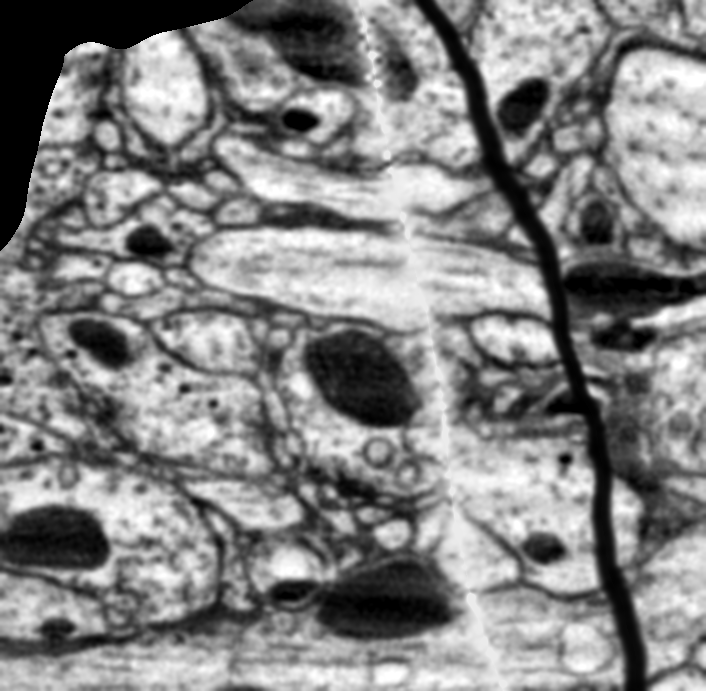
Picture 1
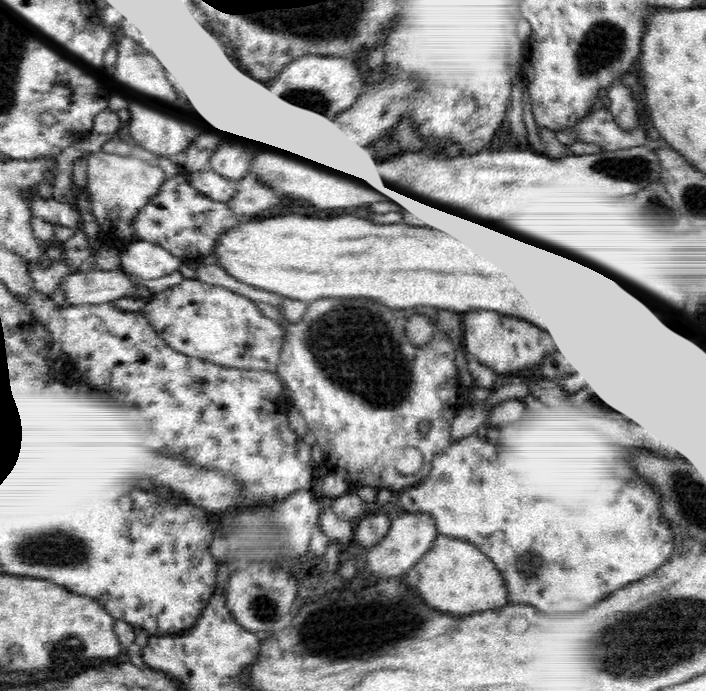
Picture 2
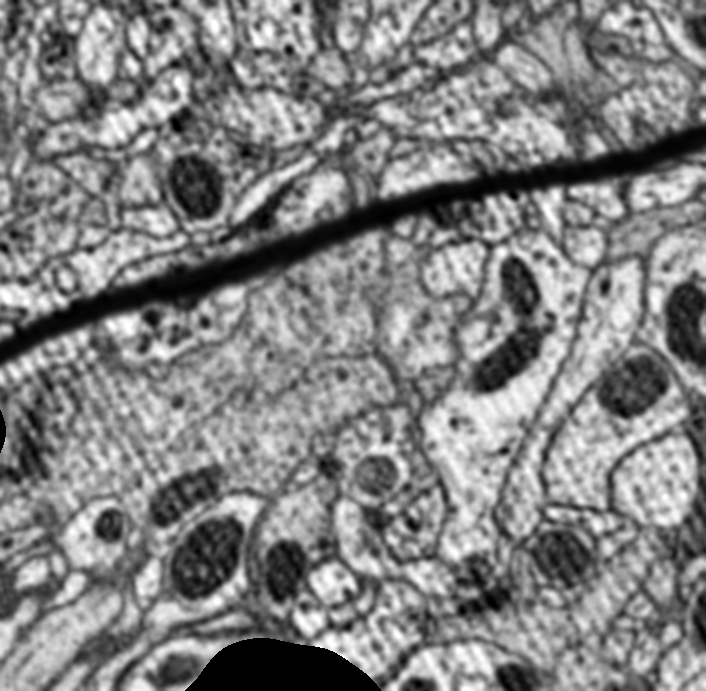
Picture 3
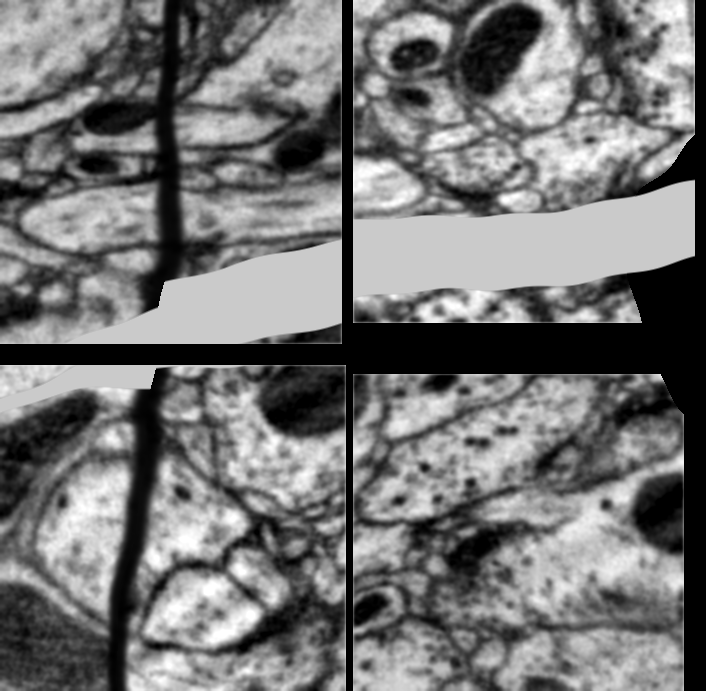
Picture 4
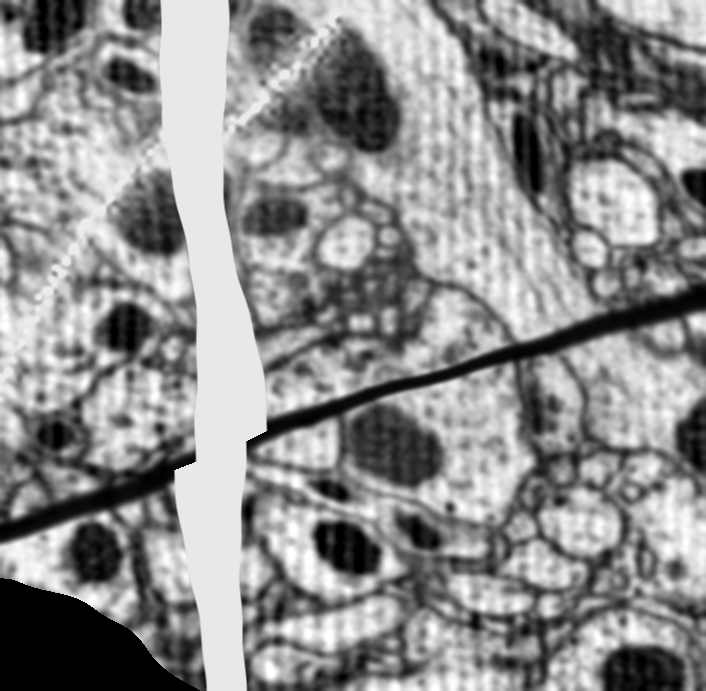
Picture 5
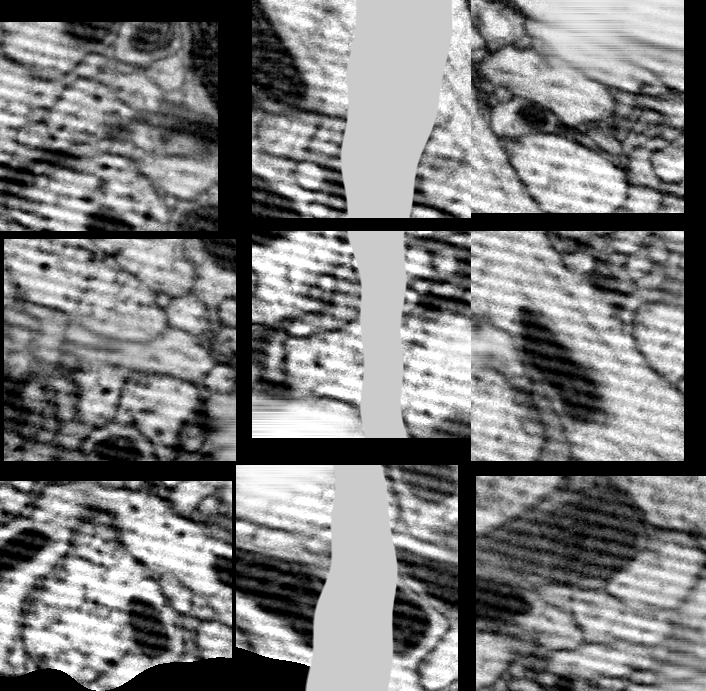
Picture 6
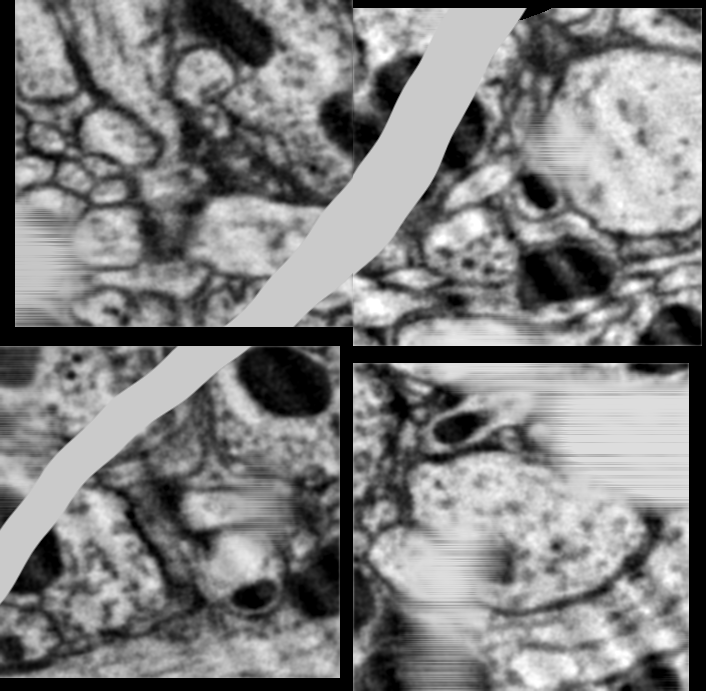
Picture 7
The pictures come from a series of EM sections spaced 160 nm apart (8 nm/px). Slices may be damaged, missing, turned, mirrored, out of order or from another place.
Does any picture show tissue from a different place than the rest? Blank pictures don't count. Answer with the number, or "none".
3

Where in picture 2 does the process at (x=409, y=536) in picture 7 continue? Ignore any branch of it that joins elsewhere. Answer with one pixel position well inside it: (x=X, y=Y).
(x=455, y=576)

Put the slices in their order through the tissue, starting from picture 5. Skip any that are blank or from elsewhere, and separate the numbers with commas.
5, 6, 4, 2, 1, 7

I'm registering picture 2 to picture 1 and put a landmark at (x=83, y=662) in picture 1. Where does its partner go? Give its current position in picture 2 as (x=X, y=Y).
(x=86, y=676)

